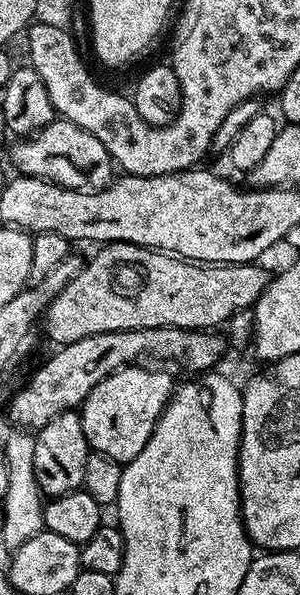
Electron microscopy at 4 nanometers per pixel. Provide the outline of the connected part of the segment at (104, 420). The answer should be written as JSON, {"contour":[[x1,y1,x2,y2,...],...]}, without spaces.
{"contour":[[139,363,128,365,126,369,119,369,101,379,101,383,89,391,78,414,81,427,85,427,85,439,90,452,100,453,120,463,132,461,141,455,164,407,173,396,173,380,159,369,162,368,144,367]]}

